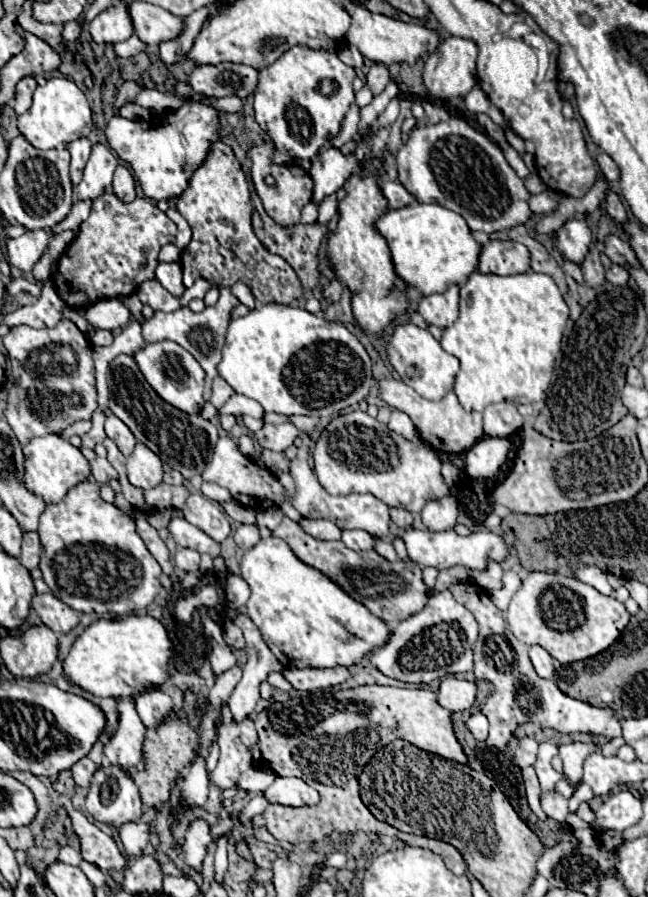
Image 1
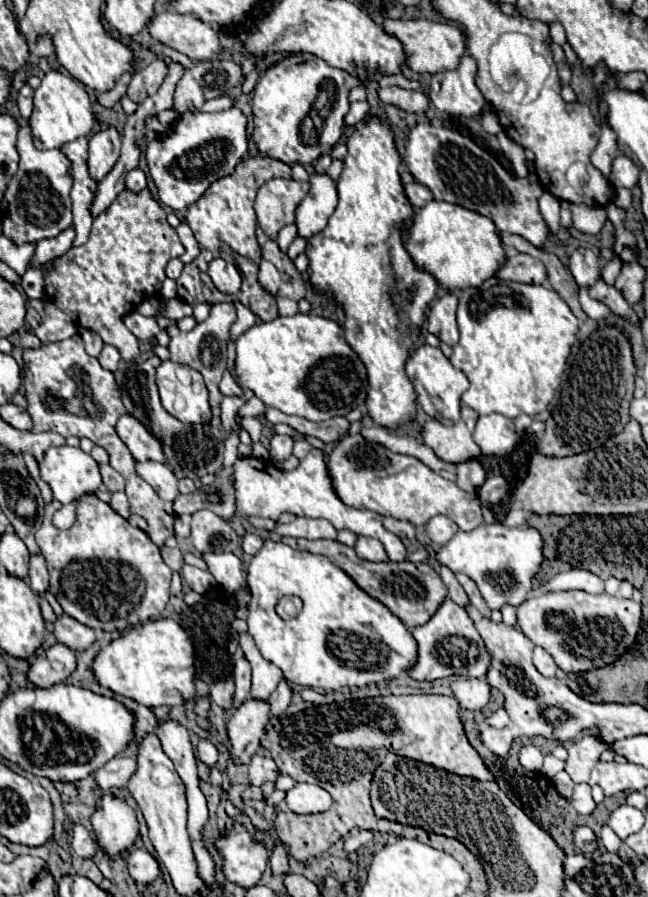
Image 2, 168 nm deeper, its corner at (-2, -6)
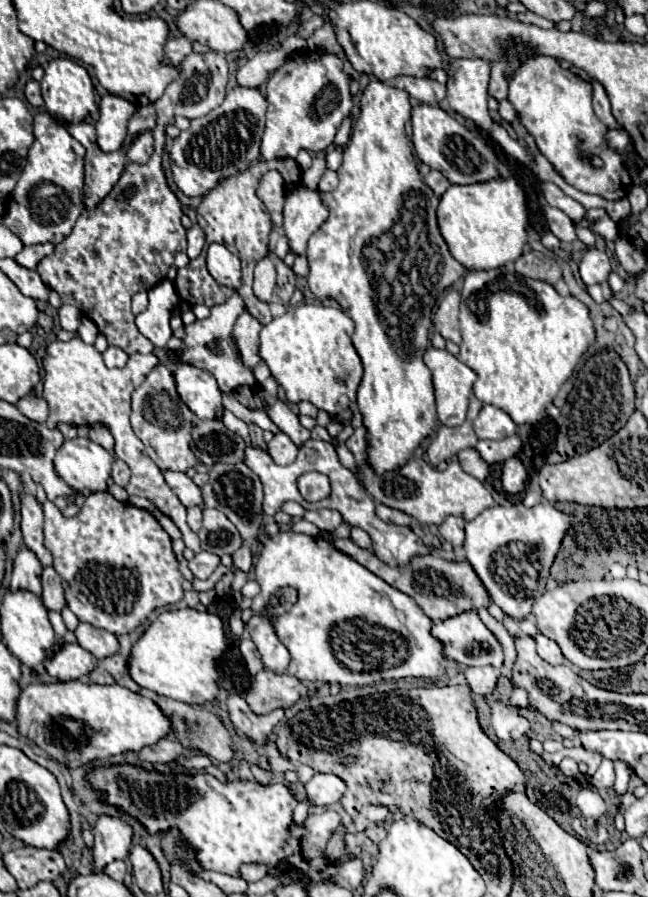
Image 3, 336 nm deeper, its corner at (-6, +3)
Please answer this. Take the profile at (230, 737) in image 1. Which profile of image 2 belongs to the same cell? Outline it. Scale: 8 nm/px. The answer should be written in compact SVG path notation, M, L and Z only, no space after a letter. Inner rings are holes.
M247 699L231 719L227 721L227 737L229 737L229 753L237 765L249 765L251 757L259 749L261 735L265 733L265 725L269 721L269 705L265 701Z

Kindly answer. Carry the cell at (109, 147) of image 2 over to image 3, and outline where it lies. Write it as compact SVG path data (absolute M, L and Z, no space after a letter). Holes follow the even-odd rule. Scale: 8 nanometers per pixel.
M107 94L101 98L99 110L101 118L95 124L99 148L103 152L119 150L127 136L127 122L131 120L131 114L135 114L135 106L123 98Z

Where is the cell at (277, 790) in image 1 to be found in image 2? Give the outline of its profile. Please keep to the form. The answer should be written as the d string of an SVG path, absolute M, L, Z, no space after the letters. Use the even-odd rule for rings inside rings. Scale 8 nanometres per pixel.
M297 783L285 795L285 803L293 813L321 813L331 807L331 795L309 783Z

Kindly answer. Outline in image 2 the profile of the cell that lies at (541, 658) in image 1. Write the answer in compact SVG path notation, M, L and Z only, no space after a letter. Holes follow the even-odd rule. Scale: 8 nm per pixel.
M535 647L533 665L537 667L537 671L539 671L543 677L555 677L555 675L557 675L557 665L555 665L553 657L551 657L543 647Z

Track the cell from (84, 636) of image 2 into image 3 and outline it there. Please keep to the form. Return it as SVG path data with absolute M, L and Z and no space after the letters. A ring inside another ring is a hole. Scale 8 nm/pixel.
M81 622L75 630L75 636L77 636L77 642L89 650L97 660L103 660L103 658L109 658L113 654L117 654L119 650L119 642L115 638L115 634L111 632L105 632L101 628L95 628L91 624L85 624Z

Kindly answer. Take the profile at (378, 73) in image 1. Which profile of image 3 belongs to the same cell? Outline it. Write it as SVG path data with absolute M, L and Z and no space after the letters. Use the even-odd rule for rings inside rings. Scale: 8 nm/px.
M399 76L395 78L395 86L407 90L411 98L423 104L441 104L445 98L445 84L439 84L437 80L431 80L431 78Z

